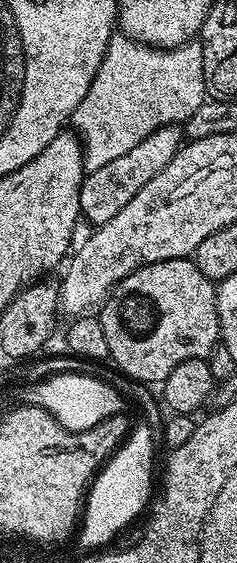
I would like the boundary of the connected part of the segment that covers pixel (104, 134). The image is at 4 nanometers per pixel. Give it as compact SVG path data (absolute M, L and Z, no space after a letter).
M122 31L112 33L105 59L70 119L83 142L84 170L92 173L97 167L105 167L105 163L113 163L113 159L125 155L125 151L133 151L137 143L161 127L182 126L206 100L205 59L198 40L172 49L154 49Z

